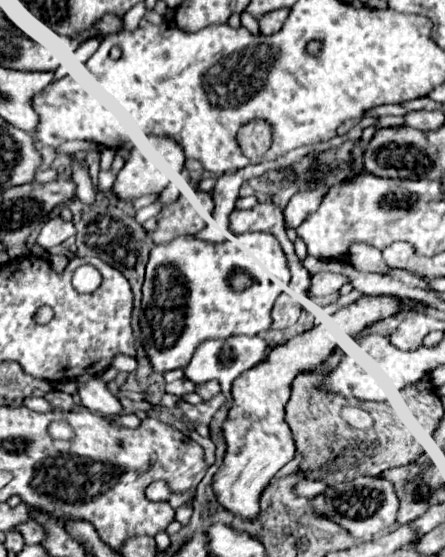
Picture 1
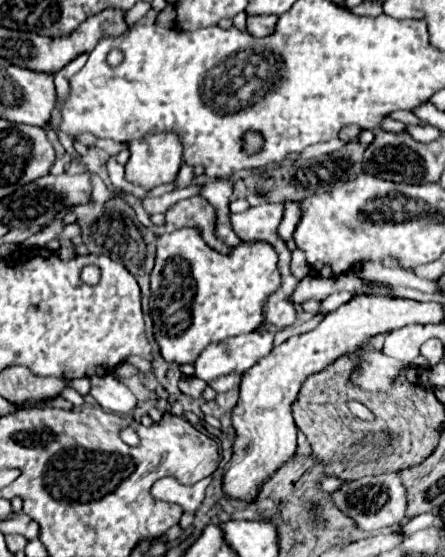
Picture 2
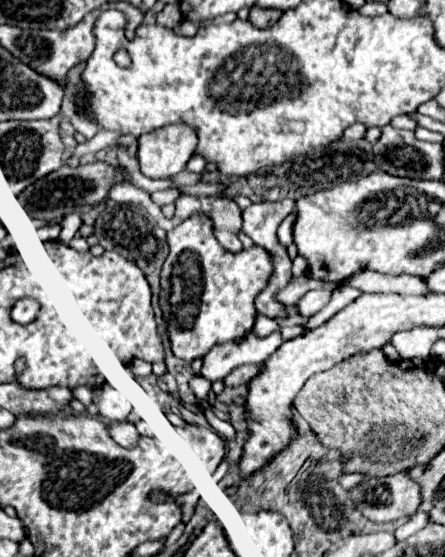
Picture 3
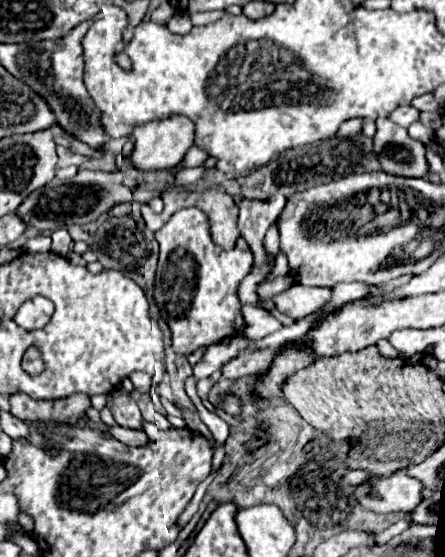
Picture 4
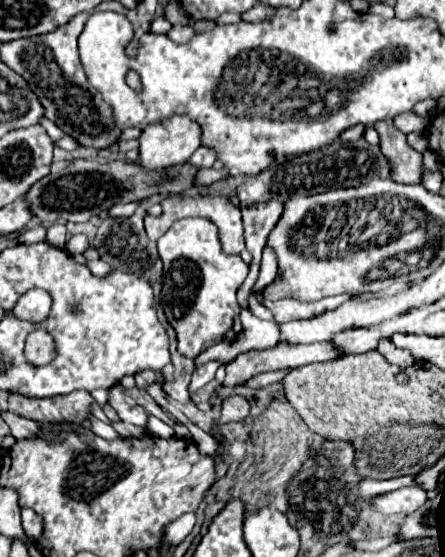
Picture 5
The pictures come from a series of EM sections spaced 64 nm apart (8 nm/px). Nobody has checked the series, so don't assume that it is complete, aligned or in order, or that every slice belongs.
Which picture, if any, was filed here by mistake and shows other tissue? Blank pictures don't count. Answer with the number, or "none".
none

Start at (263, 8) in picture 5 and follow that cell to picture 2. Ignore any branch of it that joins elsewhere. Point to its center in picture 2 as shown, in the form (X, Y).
(260, 26)

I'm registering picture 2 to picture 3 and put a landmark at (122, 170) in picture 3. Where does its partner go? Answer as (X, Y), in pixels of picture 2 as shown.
(114, 175)

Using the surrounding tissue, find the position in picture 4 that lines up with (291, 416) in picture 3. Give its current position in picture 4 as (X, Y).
(285, 412)

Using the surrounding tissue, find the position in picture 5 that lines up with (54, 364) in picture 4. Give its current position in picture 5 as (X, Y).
(53, 357)

